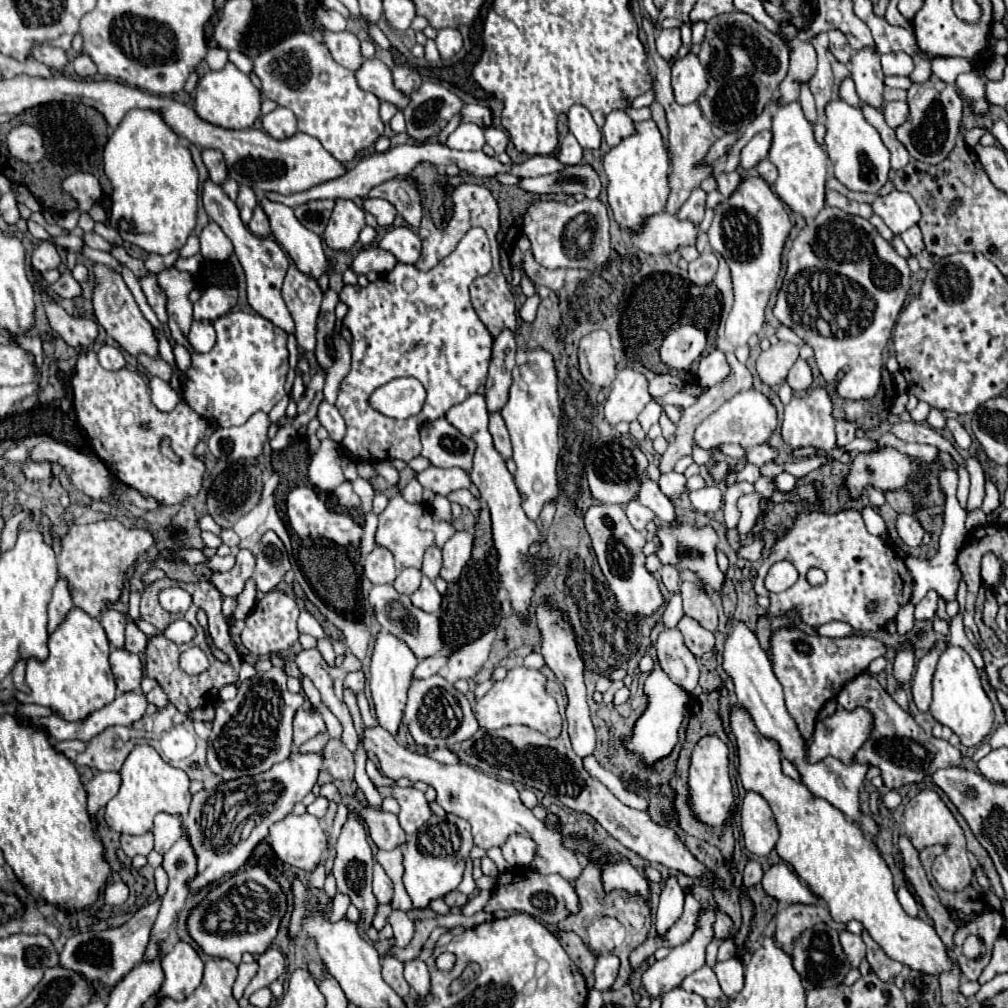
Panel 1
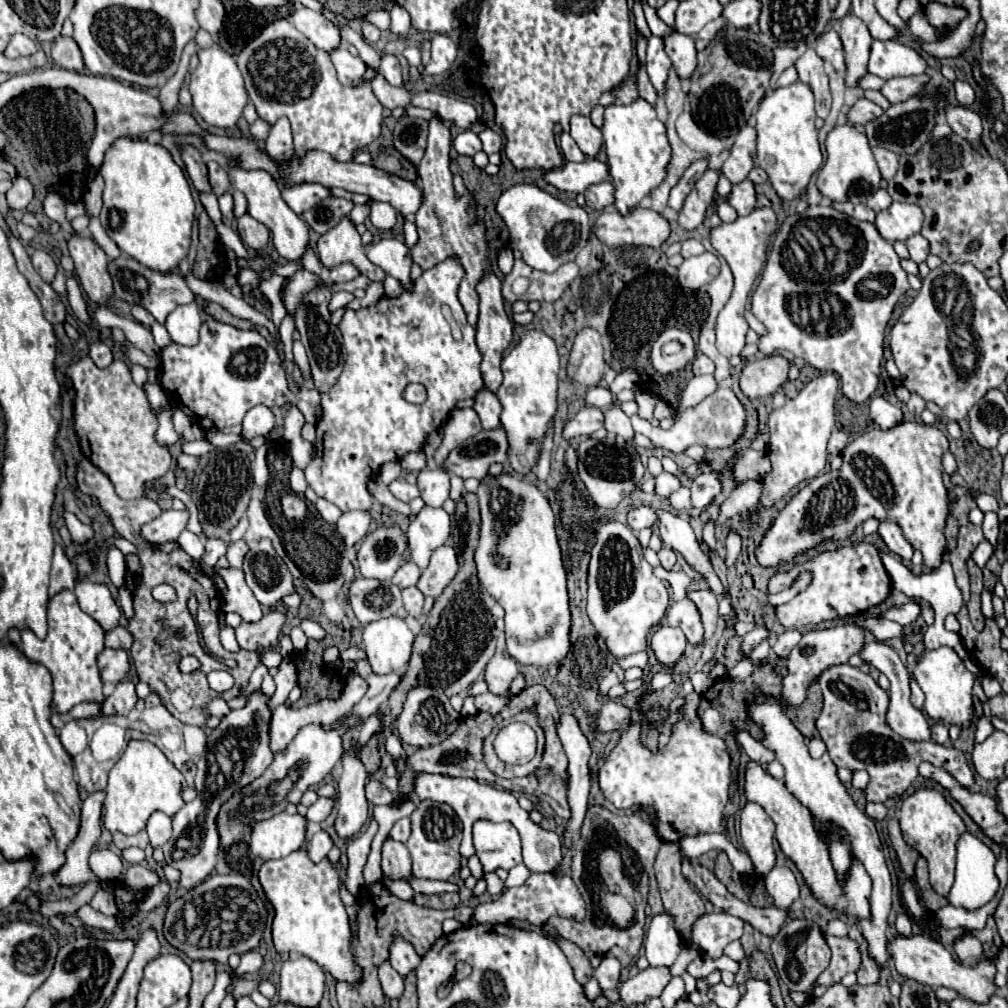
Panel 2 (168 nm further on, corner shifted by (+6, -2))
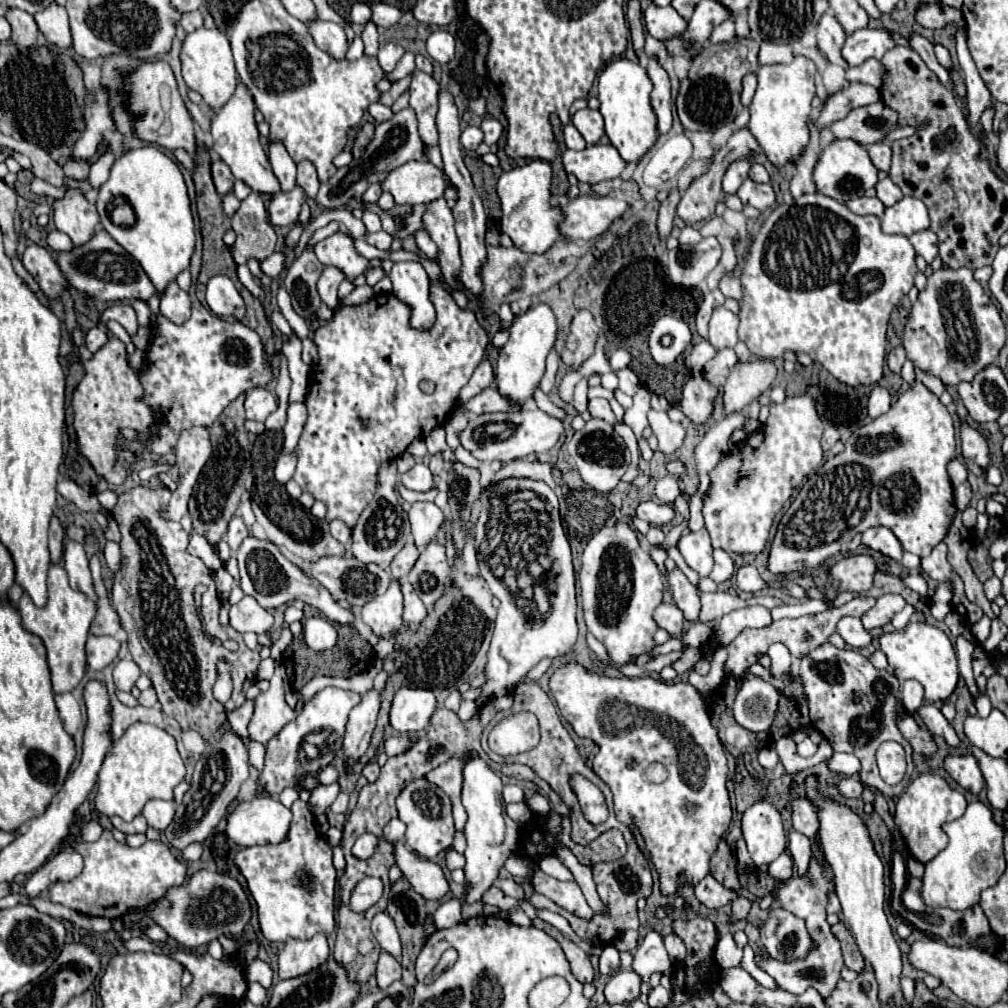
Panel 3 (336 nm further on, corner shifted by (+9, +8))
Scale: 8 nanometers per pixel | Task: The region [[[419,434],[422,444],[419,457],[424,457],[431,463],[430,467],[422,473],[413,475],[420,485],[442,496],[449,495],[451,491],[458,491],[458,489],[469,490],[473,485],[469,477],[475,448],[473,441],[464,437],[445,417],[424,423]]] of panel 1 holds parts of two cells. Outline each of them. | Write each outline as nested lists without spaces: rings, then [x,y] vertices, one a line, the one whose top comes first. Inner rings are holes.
[[[445,417],[424,423],[419,434],[422,444],[419,457],[430,461],[433,467],[471,470],[475,444]]]
[[[430,464],[422,473],[414,474],[423,488],[431,489],[437,495],[449,495],[458,489],[470,489],[473,483],[469,472],[460,467],[438,468]]]

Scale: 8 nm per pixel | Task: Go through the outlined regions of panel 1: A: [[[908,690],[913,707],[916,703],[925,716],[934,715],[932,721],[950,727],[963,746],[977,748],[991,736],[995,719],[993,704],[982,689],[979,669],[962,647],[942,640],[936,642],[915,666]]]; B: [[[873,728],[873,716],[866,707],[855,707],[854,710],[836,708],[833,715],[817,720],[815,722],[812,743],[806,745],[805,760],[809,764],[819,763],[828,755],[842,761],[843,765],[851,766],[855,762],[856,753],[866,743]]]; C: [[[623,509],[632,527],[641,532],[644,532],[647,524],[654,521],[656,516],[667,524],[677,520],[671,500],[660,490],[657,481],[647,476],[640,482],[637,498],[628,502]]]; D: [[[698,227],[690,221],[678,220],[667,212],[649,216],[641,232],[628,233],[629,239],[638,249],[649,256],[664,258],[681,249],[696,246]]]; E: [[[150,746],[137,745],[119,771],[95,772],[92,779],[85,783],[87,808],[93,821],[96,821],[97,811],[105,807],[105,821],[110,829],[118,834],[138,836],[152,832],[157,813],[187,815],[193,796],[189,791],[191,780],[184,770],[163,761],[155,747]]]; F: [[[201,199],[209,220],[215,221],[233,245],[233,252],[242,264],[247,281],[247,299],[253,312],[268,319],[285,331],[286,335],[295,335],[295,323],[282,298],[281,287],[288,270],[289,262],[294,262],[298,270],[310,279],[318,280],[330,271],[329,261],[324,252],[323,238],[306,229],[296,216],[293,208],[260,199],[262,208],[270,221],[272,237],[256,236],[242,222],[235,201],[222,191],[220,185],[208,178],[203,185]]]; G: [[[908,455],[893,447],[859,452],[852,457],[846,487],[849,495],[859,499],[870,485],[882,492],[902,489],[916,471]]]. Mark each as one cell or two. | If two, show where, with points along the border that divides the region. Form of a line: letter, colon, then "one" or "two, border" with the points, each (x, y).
A: two, border (948, 644), (937, 658), (931, 679), (932, 699), (928, 714)
B: one
C: two, border (637, 498), (638, 501), (657, 515)
D: one
E: two, border (119, 771), (121, 783), (105, 806)
F: two, border (272, 236), (281, 248), (290, 260)
G: one

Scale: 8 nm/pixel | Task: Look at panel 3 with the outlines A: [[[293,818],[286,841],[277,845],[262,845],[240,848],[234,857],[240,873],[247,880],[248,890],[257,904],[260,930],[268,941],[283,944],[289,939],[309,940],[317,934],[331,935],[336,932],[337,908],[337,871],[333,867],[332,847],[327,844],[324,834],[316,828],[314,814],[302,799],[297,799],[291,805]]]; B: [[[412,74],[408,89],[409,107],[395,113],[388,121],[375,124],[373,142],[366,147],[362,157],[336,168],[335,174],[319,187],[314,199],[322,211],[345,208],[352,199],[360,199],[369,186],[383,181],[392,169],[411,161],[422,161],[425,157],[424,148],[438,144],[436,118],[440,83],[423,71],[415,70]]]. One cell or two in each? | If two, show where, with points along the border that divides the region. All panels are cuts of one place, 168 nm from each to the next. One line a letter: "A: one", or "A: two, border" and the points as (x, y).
A: one
B: two, border (409, 105), (415, 114), (417, 132), (424, 147)

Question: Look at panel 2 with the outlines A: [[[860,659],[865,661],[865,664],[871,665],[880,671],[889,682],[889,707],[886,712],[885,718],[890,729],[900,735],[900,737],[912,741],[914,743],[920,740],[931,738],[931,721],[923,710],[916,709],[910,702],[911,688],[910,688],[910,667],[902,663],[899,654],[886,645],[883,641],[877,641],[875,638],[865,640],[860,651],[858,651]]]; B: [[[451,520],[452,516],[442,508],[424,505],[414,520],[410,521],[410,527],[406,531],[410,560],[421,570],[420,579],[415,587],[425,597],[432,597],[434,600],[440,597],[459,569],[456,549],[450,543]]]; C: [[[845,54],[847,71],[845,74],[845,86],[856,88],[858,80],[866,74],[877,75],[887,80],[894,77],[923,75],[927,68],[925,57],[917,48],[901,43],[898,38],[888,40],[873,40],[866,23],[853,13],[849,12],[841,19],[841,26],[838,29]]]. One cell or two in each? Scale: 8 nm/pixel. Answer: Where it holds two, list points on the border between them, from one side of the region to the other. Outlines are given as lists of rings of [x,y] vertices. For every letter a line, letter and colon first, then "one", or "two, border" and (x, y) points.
A: one
B: two, border (449, 543), (441, 544), (432, 553), (427, 565), (421, 570)
C: two, border (872, 39), (866, 66), (868, 73)

